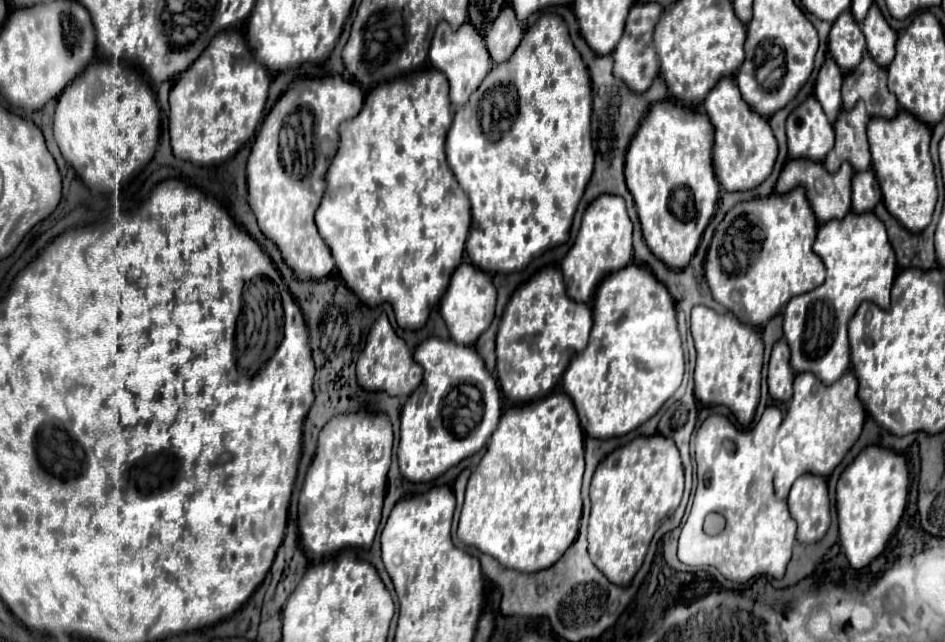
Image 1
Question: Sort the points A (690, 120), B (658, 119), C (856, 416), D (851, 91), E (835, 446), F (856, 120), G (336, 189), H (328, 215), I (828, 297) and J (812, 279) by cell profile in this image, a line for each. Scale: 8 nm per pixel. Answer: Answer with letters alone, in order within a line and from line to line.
A B
C E
D
F
G H
I
J

